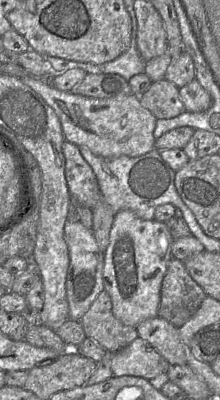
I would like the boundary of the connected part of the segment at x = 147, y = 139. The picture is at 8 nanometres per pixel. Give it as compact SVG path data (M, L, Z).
M27 75L19 78L55 111L61 122L65 141L77 146L86 146L94 154L104 158L136 157L155 149L154 129L157 118L141 104L135 94L96 99L72 91L61 91L44 77Z

